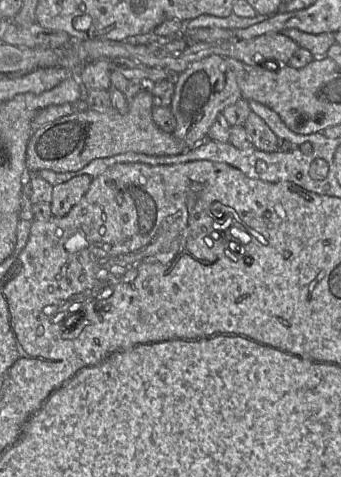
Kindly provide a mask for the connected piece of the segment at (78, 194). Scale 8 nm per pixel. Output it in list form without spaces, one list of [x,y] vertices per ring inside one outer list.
[[[81,175],[53,186],[52,201],[50,203],[52,216],[63,217],[67,215],[87,193],[91,182],[92,177]]]

